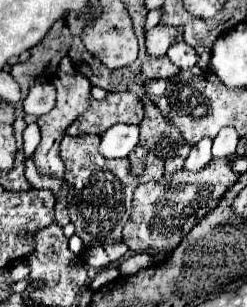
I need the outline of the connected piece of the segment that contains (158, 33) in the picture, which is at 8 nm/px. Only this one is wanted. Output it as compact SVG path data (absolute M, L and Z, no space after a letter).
M154 26L150 32L146 32L146 52L150 56L164 56L166 50L182 40L182 28L170 28L170 26Z

